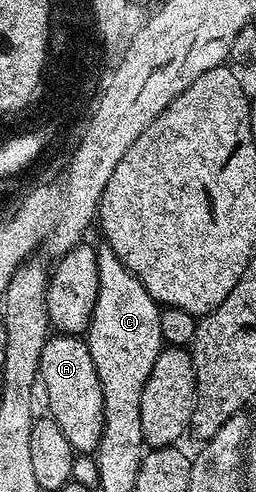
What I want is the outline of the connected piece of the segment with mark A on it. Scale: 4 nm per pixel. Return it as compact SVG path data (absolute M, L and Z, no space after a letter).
M64 333L50 334L41 354L40 386L45 386L45 399L49 402L48 414L63 429L63 437L71 441L74 452L96 452L105 424L103 391L91 361L89 344L84 338Z

